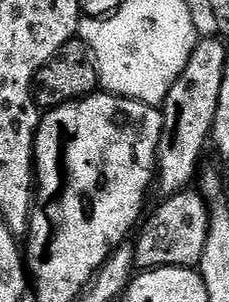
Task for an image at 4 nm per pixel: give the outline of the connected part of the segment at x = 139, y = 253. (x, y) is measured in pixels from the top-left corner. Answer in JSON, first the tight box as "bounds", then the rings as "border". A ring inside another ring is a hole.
{"bounds":[133,189,209,272],"border":[[[186,189],[161,202],[165,203],[159,204],[153,216],[140,224],[133,250],[134,268],[138,272],[154,271],[160,267],[196,268],[203,257],[209,232],[209,205],[205,196],[200,190]]]}

